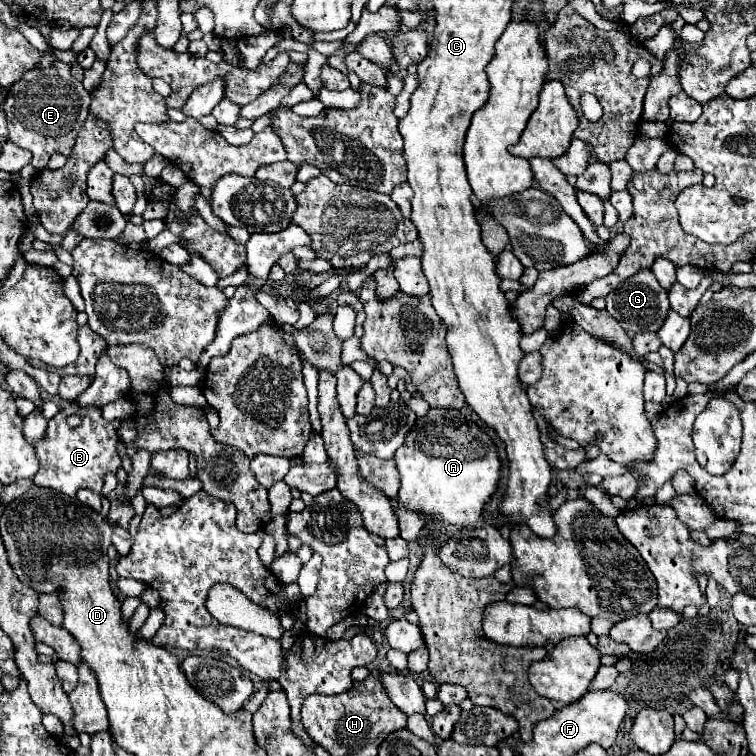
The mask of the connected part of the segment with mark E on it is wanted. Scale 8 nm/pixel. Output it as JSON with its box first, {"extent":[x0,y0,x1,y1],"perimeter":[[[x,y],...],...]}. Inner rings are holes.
{"extent":[3,60,91,170],"perimeter":[[[57,60],[49,70],[29,70],[23,74],[19,82],[15,82],[7,98],[3,102],[3,112],[7,116],[7,128],[9,128],[9,140],[15,142],[21,148],[27,148],[33,152],[31,164],[39,170],[43,170],[51,158],[51,154],[61,152],[63,156],[71,156],[71,150],[75,146],[75,138],[87,120],[91,104],[91,94],[83,88],[81,82],[77,82],[69,66],[61,60]]]}

